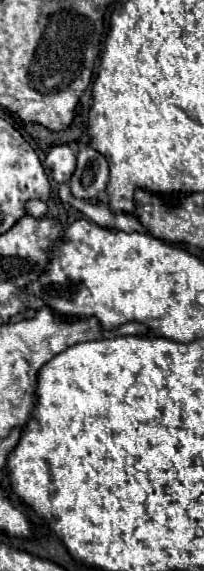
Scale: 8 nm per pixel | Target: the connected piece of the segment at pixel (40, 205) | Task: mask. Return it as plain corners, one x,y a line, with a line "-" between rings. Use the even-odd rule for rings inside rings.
32,199
32,201
28,201
26,203
26,211
32,215
32,217
36,217
36,219
40,219
40,217
44,217
46,215
46,203
44,201
38,201
38,199

